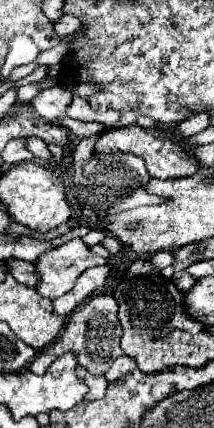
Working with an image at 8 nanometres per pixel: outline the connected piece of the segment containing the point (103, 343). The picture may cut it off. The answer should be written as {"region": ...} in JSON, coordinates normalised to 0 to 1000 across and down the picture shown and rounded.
{"region":[[[435,689],[425,699],[407,699],[388,713],[369,713],[313,745],[313,759],[294,769],[294,778],[276,778],[276,787],[210,811],[201,820],[173,825],[173,834],[154,839],[154,848],[136,853],[136,862],[173,876],[210,871],[220,857],[285,834],[313,820],[341,820],[369,829],[369,848],[416,862],[435,876],[481,876],[509,853],[575,829],[575,815],[556,806],[565,792],[565,755],[547,745],[547,703],[519,689]]]}

